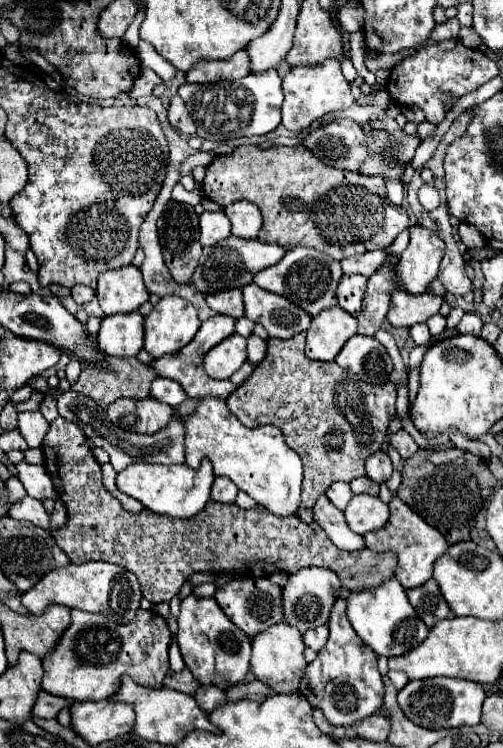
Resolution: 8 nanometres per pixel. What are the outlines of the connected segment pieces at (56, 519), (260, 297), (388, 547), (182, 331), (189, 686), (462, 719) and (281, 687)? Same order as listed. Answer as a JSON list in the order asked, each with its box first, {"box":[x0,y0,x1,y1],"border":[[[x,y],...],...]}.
[{"box":[50,499,66,531],"border":[[[58,499],[58,501],[56,501],[56,507],[54,507],[54,513],[52,513],[52,527],[50,527],[50,531],[60,529],[64,523],[66,523],[66,507],[64,507],[64,503]]]},{"box":[242,283,310,339],"border":[[[256,283],[242,287],[246,317],[264,325],[270,337],[290,339],[310,327],[310,315],[282,295],[262,291]]]},{"box":[364,497,448,589],"border":[[[392,497],[390,505],[390,519],[388,523],[378,529],[378,531],[370,531],[364,535],[366,547],[378,553],[384,551],[392,551],[398,555],[398,567],[396,567],[396,579],[402,583],[402,587],[412,589],[418,587],[422,583],[426,583],[432,577],[432,565],[434,561],[446,553],[448,549],[448,541],[438,533],[438,529],[430,527],[424,519],[420,519],[404,501],[400,501],[398,497]]]},{"box":[144,297,200,357],"border":[[[162,297],[144,321],[144,349],[154,357],[174,353],[188,345],[200,329],[198,311],[182,297]]]},{"box":[164,669,200,695],"border":[[[182,669],[180,673],[170,671],[168,677],[164,679],[164,687],[176,689],[176,691],[182,691],[182,693],[188,693],[188,695],[194,695],[196,689],[200,687],[200,683],[194,679],[194,675],[188,669]]]},{"box":[398,677,486,729],"border":[[[430,677],[410,681],[400,693],[398,703],[408,719],[426,729],[446,729],[446,727],[462,727],[462,725],[478,725],[480,711],[486,693],[480,683],[456,679],[456,677]]]},{"box":[252,623,308,693],"border":[[[288,623],[272,625],[252,639],[252,673],[276,693],[296,693],[304,667],[308,665],[304,661],[304,649],[302,633],[296,627],[290,627]]]}]

